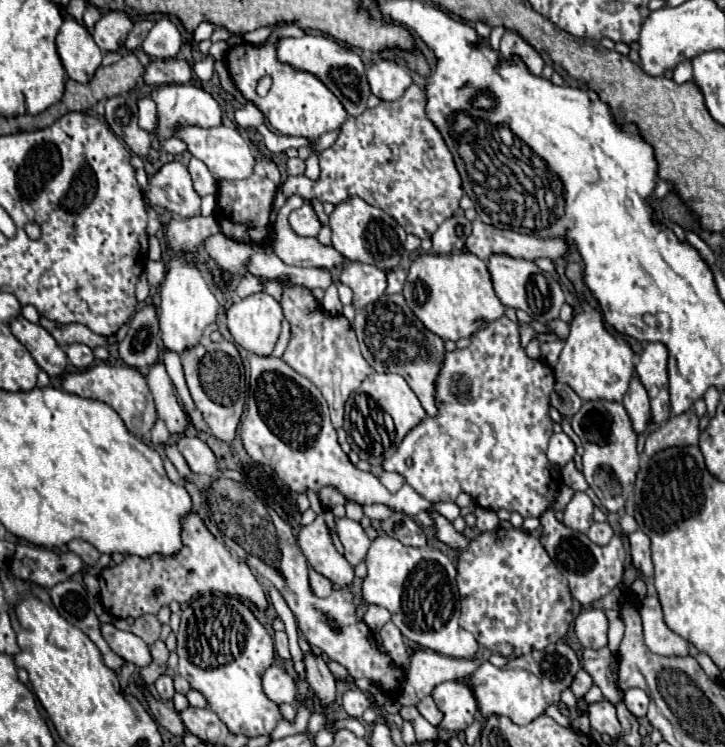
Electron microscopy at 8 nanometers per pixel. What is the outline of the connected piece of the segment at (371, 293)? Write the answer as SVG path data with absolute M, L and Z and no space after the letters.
M352 261L344 267L340 281L352 289L352 305L356 309L374 303L374 299L380 299L386 293L386 273L374 265Z

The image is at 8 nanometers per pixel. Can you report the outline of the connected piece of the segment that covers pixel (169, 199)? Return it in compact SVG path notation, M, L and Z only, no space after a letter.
M178 161L164 165L150 179L148 199L150 205L160 205L180 217L200 215L200 195L192 187L188 169Z

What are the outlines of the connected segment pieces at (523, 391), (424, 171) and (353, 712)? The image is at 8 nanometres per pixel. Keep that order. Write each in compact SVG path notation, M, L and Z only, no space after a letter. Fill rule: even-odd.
M502 315L474 333L470 347L446 353L444 367L436 381L440 415L426 417L416 425L382 467L402 473L406 483L430 503L454 501L458 493L464 491L484 509L506 509L518 511L522 517L540 517L554 503L560 489L560 471L556 471L546 457L546 445L552 435L552 421L548 415L548 397L552 389L554 371L540 359L526 357L520 347L518 325ZM408 457L414 461L412 467L404 465Z
M410 85L400 99L380 101L378 107L366 109L358 117L348 117L336 143L320 153L320 179L310 181L306 175L288 177L274 197L274 209L280 209L294 193L306 201L316 197L332 205L358 195L392 215L406 233L420 239L432 237L438 225L458 211L464 189L452 153L424 115L424 105L424 91L418 85Z
M350 687L342 697L342 705L350 717L360 719L362 713L366 709L370 709L370 697L368 697L368 693L360 691L358 687Z

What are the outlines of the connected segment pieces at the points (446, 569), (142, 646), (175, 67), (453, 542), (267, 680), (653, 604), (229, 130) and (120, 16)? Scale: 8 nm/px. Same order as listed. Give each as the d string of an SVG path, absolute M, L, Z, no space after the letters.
M380 535L372 541L366 555L368 575L362 585L362 597L366 603L386 607L394 625L412 643L432 649L436 653L474 659L478 641L472 633L458 625L458 585L456 565L434 547L406 547L398 539Z
M110 623L100 625L100 631L102 631L102 637L106 639L106 643L110 645L110 649L112 649L118 657L122 657L124 661L134 663L138 669L146 667L146 665L152 661L148 645L146 645L140 637L136 637L134 633L120 631L120 629L116 629L116 627L110 625Z
M168 59L168 61L152 61L160 63L162 71L146 73L144 81L146 83L162 83L162 85L172 85L172 83L188 83L192 79L192 67L184 59Z
M428 509L430 511L430 517L432 517L432 521L434 521L434 531L436 531L436 539L440 541L440 543L444 543L444 545L448 545L448 547L452 547L452 549L456 549L456 551L464 551L468 545L470 545L470 539L464 535L464 533L460 533L460 531L456 531L454 529L454 525L452 525L452 521L448 521L444 515L440 515L436 509Z
M268 667L262 675L262 687L270 701L274 703L294 703L296 699L296 681L290 673L286 673L282 667Z
M656 595L644 597L638 609L644 623L644 643L652 653L668 657L688 655L688 641L684 641L664 623L662 607Z
M194 125L176 127L174 137L186 143L188 153L192 153L196 159L206 163L214 179L246 179L254 169L254 151L250 143L234 127L224 127L224 125L212 127L212 129L202 129Z
M108 11L94 27L94 41L102 51L118 51L122 49L128 31L132 29L132 21L122 11Z

